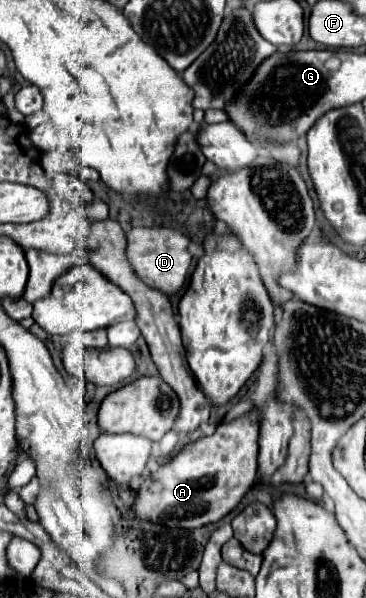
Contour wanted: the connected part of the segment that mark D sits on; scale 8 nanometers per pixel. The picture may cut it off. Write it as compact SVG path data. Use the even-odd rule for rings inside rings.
M135 227L127 233L127 257L135 273L151 287L173 295L185 285L185 277L191 267L191 253L189 253L189 239L167 227Z

